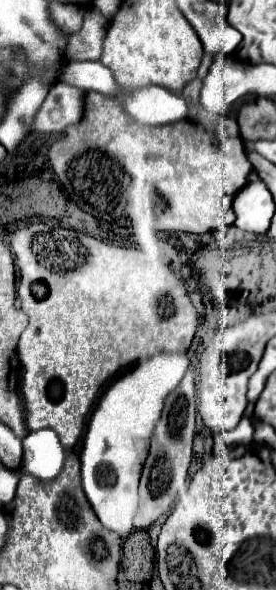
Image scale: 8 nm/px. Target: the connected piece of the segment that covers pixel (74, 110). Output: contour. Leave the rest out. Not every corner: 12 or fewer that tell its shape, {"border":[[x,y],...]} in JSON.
{"border":[[57,81],[33,131],[63,133],[81,121],[85,91]]}

